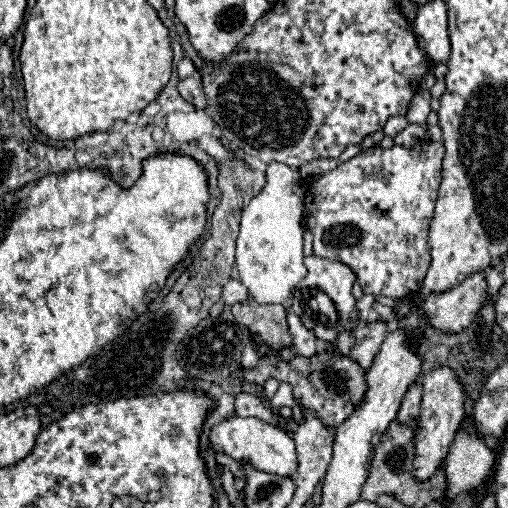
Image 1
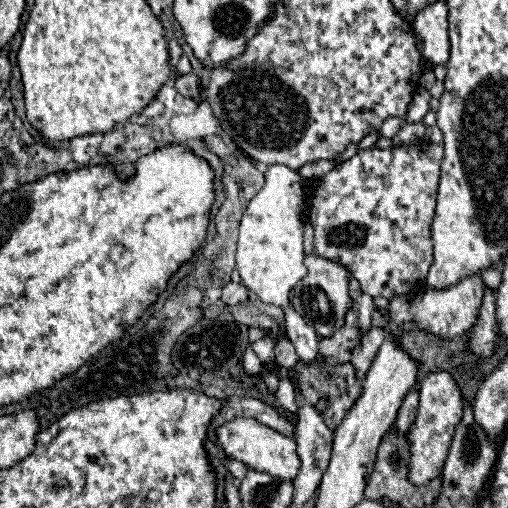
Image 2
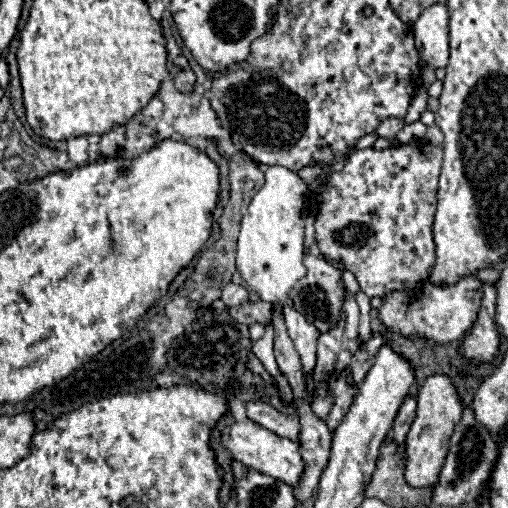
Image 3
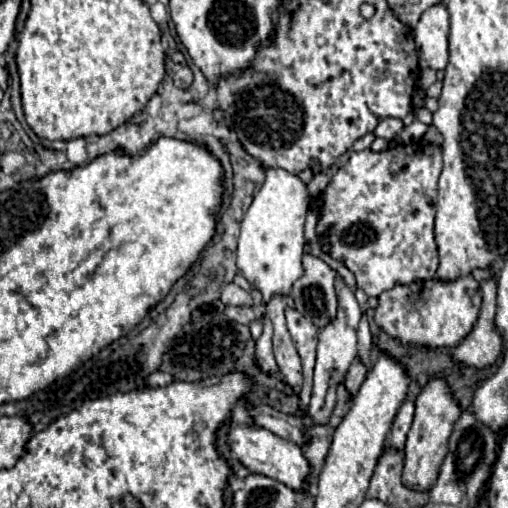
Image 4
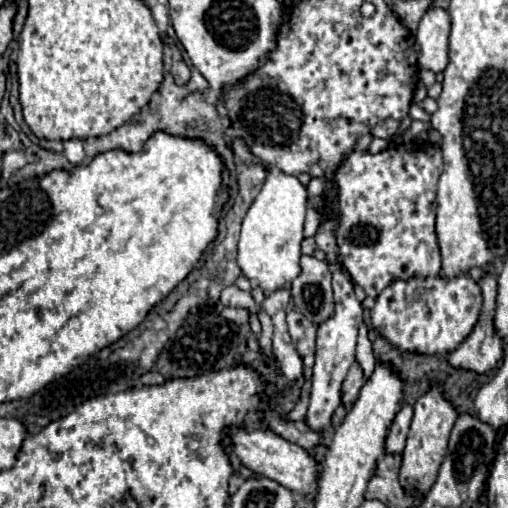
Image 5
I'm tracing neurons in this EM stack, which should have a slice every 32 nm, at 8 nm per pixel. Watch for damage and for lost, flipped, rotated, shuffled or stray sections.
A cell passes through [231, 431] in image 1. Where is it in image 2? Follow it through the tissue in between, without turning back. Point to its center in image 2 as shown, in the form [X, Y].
[257, 446]

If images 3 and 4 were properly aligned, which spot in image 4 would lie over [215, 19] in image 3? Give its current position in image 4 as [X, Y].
[215, 19]

